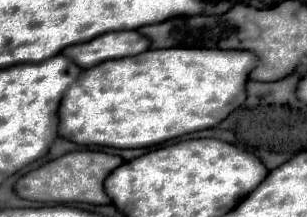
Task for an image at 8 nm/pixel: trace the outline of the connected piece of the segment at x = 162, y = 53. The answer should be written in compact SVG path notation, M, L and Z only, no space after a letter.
M171 47L149 49L141 57L125 57L117 61L103 61L77 77L65 93L59 109L61 137L81 145L109 145L109 147L153 147L187 133L217 127L229 113L239 109L247 97L249 73L257 67L257 55L241 49L197 49Z

